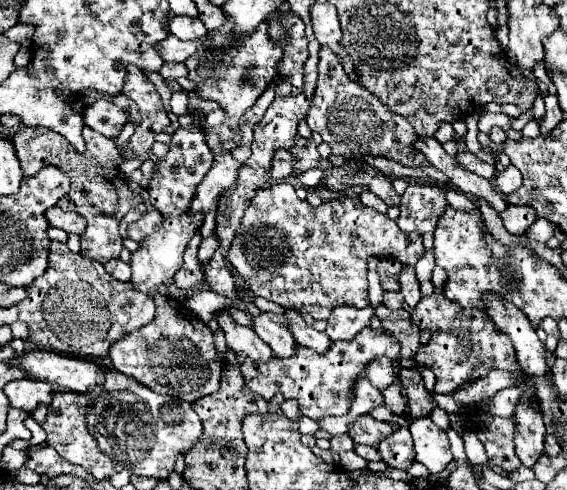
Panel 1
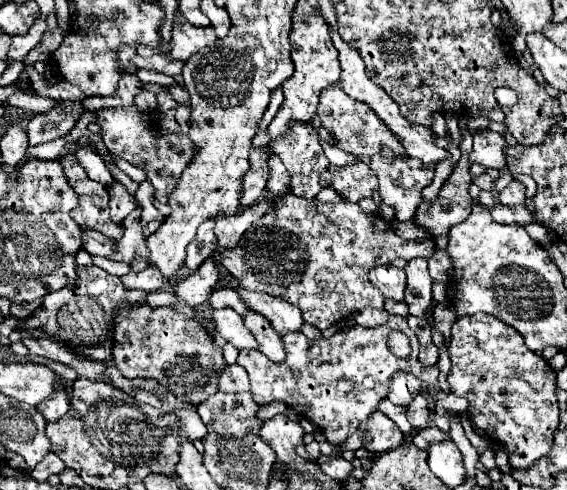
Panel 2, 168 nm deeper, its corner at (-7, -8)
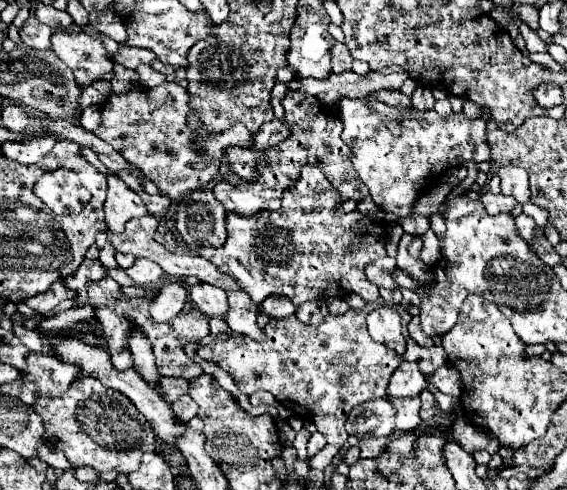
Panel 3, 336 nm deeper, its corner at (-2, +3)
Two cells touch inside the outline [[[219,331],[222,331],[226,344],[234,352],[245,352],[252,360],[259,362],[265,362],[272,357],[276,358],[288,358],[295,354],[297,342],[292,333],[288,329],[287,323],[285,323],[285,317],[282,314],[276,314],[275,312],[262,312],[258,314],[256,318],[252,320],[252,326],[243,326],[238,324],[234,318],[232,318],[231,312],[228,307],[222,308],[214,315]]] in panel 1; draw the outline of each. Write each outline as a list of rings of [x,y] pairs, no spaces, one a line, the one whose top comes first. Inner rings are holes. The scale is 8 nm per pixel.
[[[228,307],[222,308],[214,317],[231,350],[236,353],[245,352],[252,360],[259,362],[268,361],[273,357],[270,347],[253,332],[253,328],[238,324],[232,318]]]
[[[262,312],[253,318],[251,328],[270,347],[273,357],[288,358],[295,354],[297,342],[282,314]]]

